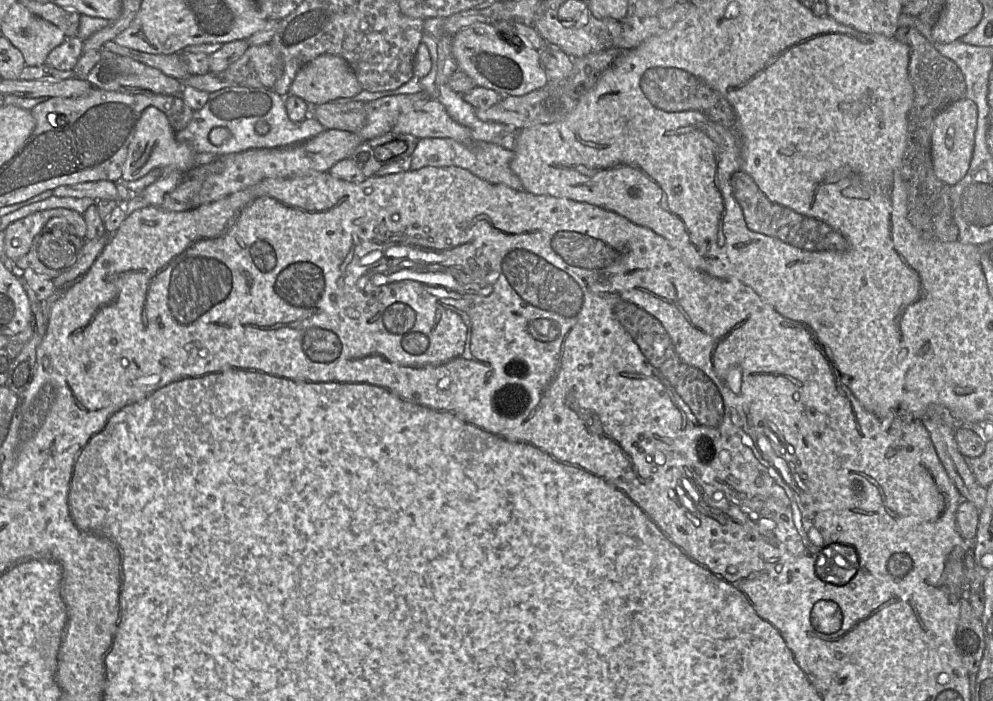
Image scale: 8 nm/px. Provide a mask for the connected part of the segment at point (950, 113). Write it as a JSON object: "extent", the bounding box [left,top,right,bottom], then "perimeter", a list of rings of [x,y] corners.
{"extent":[931,98,977,185],"perimeter":[[[964,98],[946,107],[934,119],[931,134],[931,158],[935,175],[944,184],[955,185],[969,169],[974,150],[977,117],[976,104]]]}

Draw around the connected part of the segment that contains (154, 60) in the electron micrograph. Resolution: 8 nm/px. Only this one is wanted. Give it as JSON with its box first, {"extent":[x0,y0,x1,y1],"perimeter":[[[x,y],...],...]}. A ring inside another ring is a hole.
{"extent":[104,41,189,81],"perimeter":[[[108,41],[104,44],[104,50],[110,51],[117,55],[128,56],[147,66],[156,68],[165,75],[173,77],[179,81],[185,81],[189,76],[188,71],[181,61],[181,54],[150,54],[140,52],[116,44],[114,41]]]}

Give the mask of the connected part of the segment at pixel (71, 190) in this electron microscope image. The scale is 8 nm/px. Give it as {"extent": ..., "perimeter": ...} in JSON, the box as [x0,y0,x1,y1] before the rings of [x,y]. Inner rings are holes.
{"extent":[52,180,121,204],"perimeter":[[[107,180],[58,186],[53,189],[52,195],[56,197],[88,197],[95,201],[107,199],[114,200],[118,202],[118,204],[121,204],[116,184]]]}

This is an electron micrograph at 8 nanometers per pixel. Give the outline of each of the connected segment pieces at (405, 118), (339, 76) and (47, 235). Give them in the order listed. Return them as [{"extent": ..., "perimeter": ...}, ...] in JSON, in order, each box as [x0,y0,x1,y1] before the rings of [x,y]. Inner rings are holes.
[{"extent":[391,99,472,143],"perimeter":[[[434,99],[402,113],[391,131],[411,134],[419,139],[451,138],[460,143],[472,141],[470,129],[456,122],[445,106]]]},{"extent":[289,54,362,106],"perimeter":[[[324,54],[301,67],[289,93],[302,98],[310,106],[316,106],[337,98],[353,97],[362,91],[345,59]]]},{"extent":[37,226,77,270],"perimeter":[[[45,226],[37,247],[39,260],[48,268],[62,270],[76,264],[77,251],[74,244],[67,240],[64,232],[55,227]]]}]

